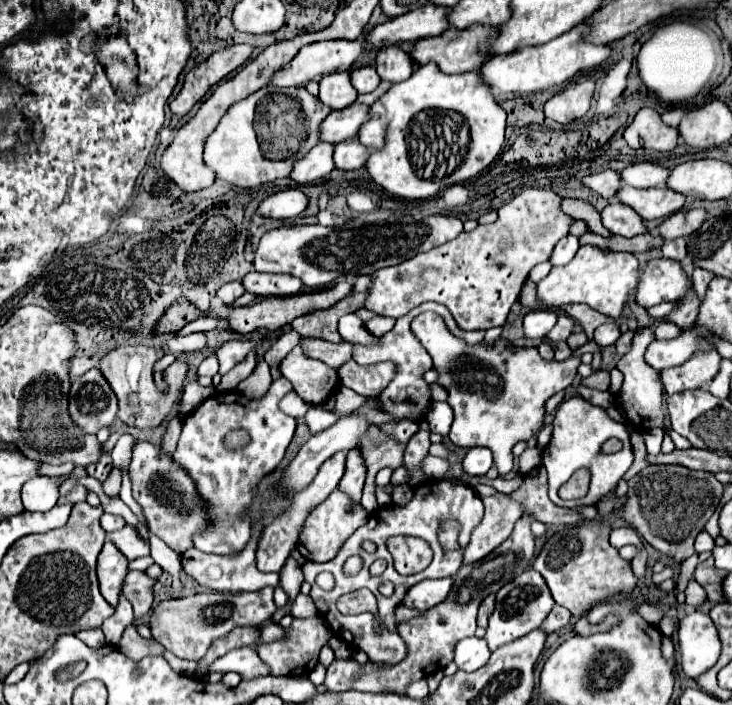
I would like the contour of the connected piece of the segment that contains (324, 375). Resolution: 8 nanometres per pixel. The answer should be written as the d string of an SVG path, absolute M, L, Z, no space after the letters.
M296 345L280 363L280 373L292 383L300 399L318 405L332 397L340 385L338 371L318 359L310 359L302 345Z

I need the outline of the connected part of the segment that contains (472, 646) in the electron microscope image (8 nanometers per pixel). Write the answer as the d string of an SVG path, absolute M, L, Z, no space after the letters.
M466 637L454 649L454 661L462 671L478 671L490 659L490 649L484 639Z

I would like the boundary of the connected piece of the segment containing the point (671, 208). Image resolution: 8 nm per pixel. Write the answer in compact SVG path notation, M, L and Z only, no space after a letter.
M624 185L618 191L618 201L630 205L642 219L664 219L686 205L686 195L664 189L634 189Z

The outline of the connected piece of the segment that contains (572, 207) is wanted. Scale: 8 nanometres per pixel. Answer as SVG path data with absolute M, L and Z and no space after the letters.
M562 199L562 205L560 207L572 219L586 221L586 225L590 227L590 231L594 231L598 235L600 233L602 235L610 235L610 231L604 229L604 225L600 223L600 213L588 201L582 201L582 199Z

